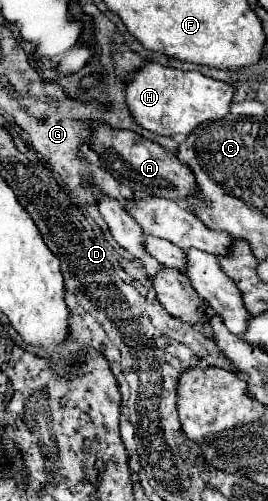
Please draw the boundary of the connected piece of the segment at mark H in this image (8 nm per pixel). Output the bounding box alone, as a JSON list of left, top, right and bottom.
[125,63,231,135]

